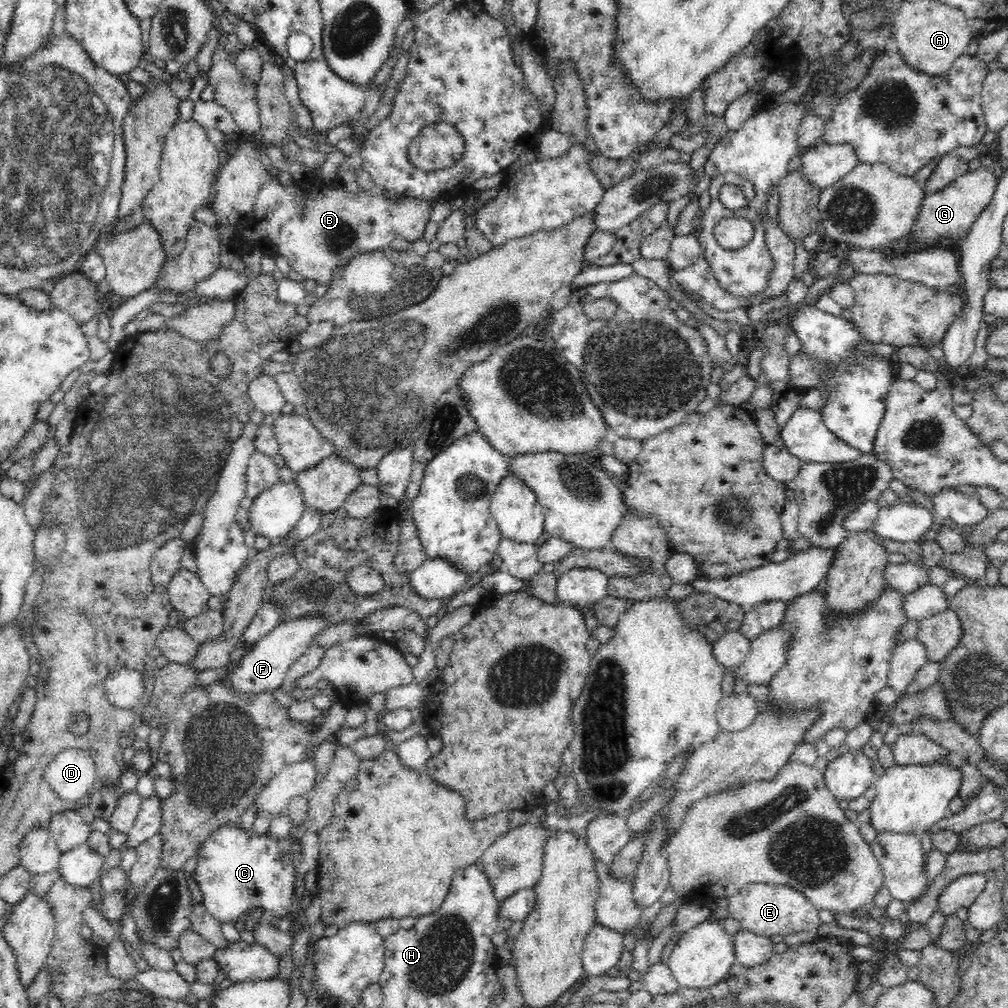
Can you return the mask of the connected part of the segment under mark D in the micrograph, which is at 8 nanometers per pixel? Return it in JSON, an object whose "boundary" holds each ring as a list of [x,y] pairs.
{"boundary":[[[85,749],[62,750],[44,768],[44,780],[50,794],[74,805],[90,794],[96,778],[95,765],[92,755]]]}

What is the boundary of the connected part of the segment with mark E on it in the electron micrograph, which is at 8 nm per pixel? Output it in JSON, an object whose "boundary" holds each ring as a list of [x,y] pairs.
{"boundary":[[[748,883],[742,886],[734,896],[728,899],[730,918],[736,918],[741,929],[756,935],[770,938],[773,935],[783,937],[803,931],[818,932],[820,919],[816,908],[801,892],[788,886],[766,883]]]}

